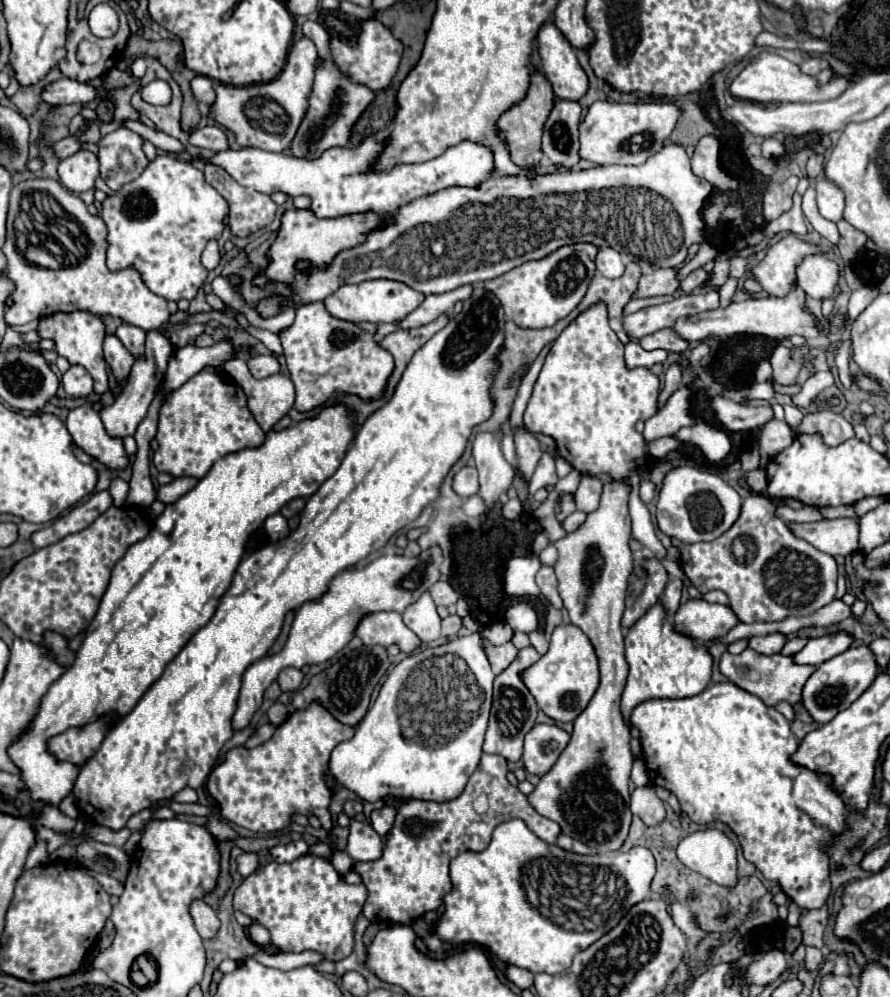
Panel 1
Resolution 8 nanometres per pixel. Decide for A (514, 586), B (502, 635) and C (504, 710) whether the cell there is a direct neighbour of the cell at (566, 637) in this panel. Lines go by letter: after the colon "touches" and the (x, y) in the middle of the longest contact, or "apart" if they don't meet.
A: apart
B: apart
C: touches (525, 685)

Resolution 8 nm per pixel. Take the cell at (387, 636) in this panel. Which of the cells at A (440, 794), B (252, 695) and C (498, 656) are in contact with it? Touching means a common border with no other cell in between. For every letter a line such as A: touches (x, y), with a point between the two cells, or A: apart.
A: touches (413, 652)
B: touches (372, 613)
C: apart

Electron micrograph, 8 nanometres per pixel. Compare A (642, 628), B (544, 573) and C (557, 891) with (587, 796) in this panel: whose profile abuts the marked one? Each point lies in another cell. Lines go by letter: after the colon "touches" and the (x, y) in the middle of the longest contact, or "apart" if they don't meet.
A: touches (625, 682)
B: touches (558, 586)
C: touches (606, 853)

